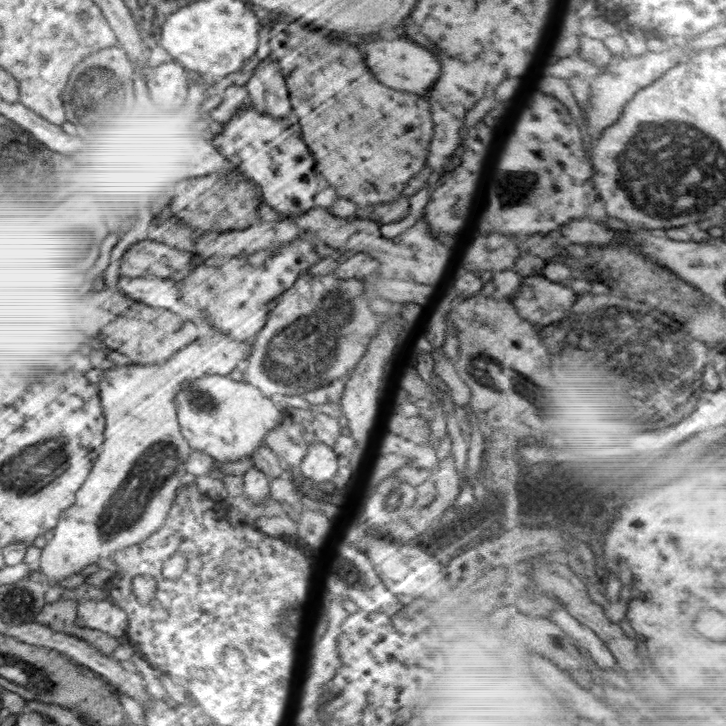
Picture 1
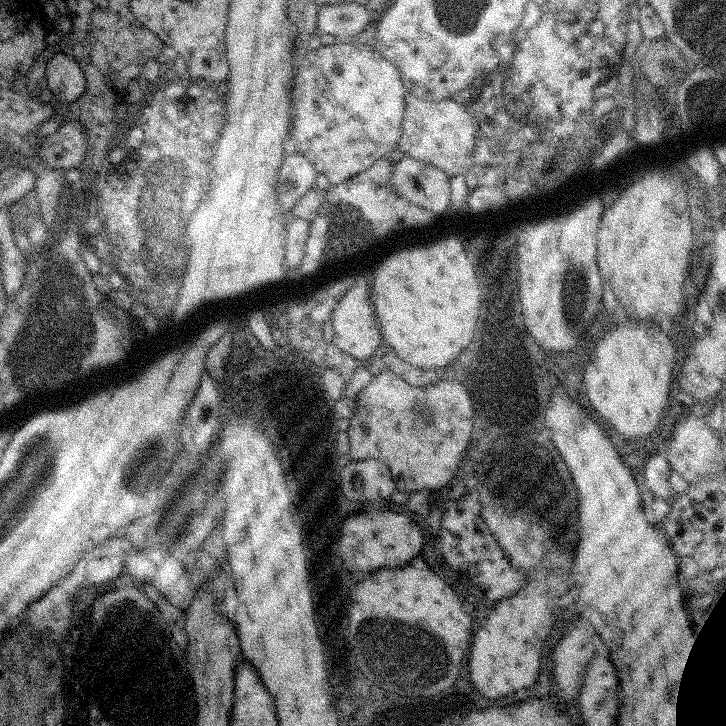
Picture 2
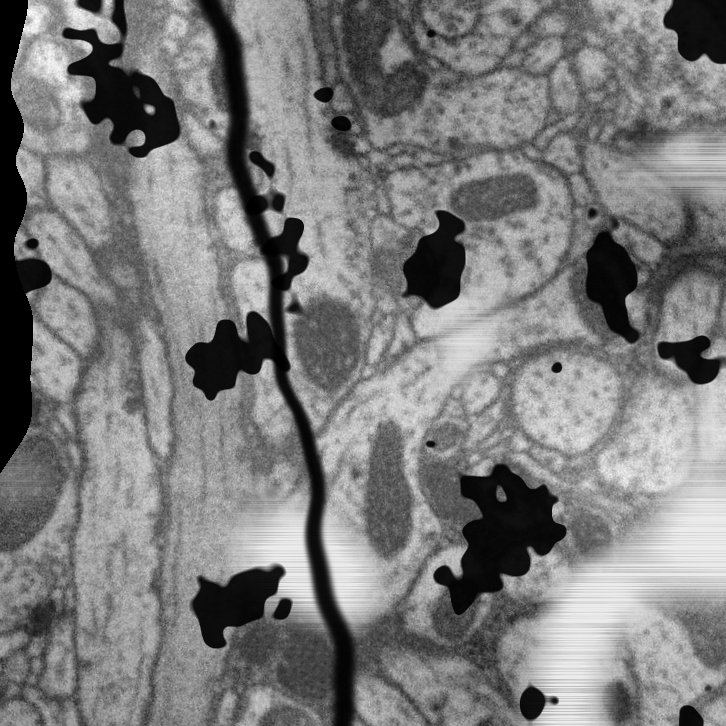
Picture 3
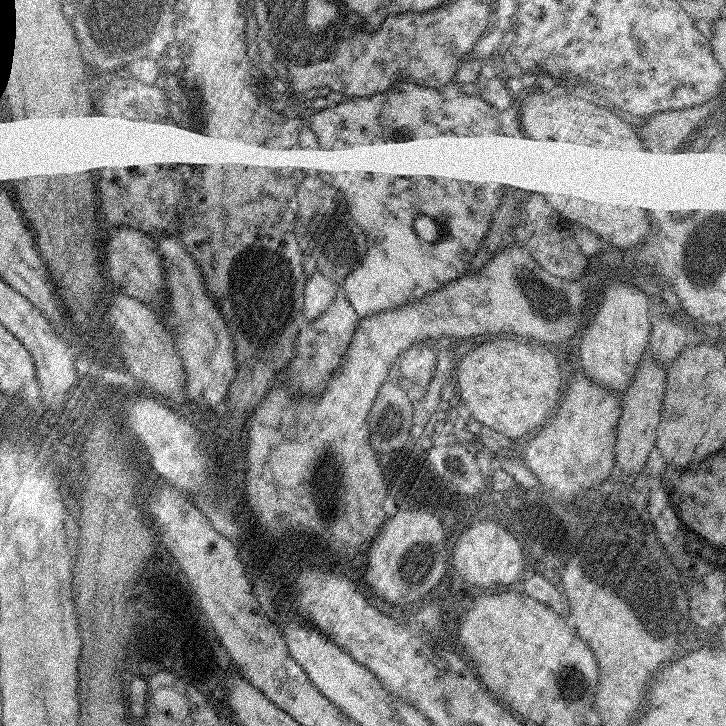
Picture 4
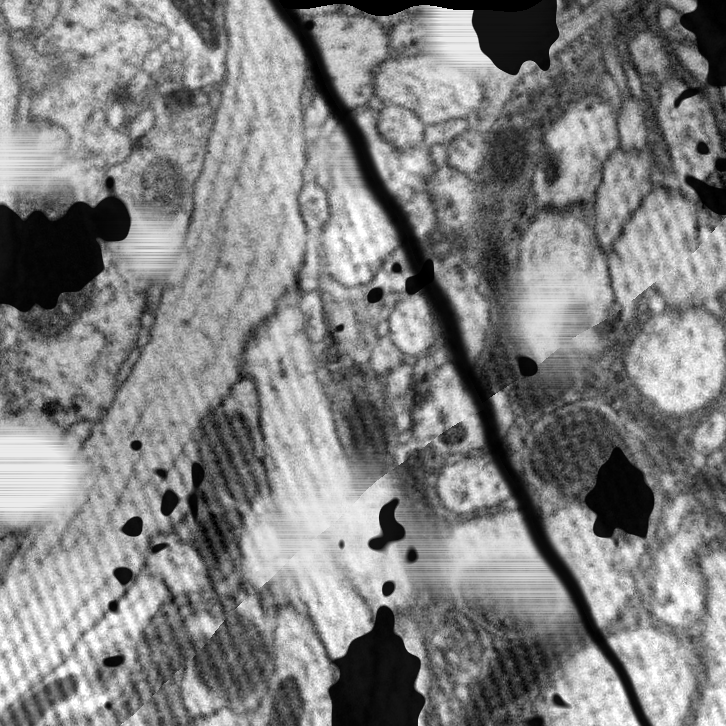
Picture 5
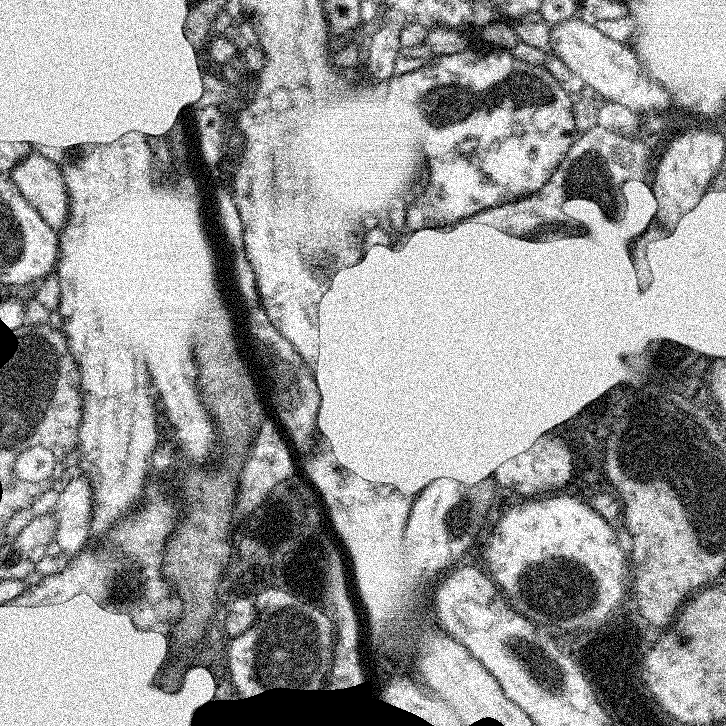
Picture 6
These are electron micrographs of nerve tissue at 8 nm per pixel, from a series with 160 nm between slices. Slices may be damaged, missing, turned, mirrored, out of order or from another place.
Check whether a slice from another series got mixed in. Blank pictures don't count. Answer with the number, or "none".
1

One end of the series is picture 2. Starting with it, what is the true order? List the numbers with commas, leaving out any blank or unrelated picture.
2, 5, 6, 3, 4

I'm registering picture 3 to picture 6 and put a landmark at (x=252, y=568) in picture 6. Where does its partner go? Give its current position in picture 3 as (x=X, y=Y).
(x=252, y=665)

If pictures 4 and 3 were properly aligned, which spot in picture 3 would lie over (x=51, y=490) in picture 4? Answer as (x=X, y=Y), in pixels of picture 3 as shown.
(x=144, y=507)

